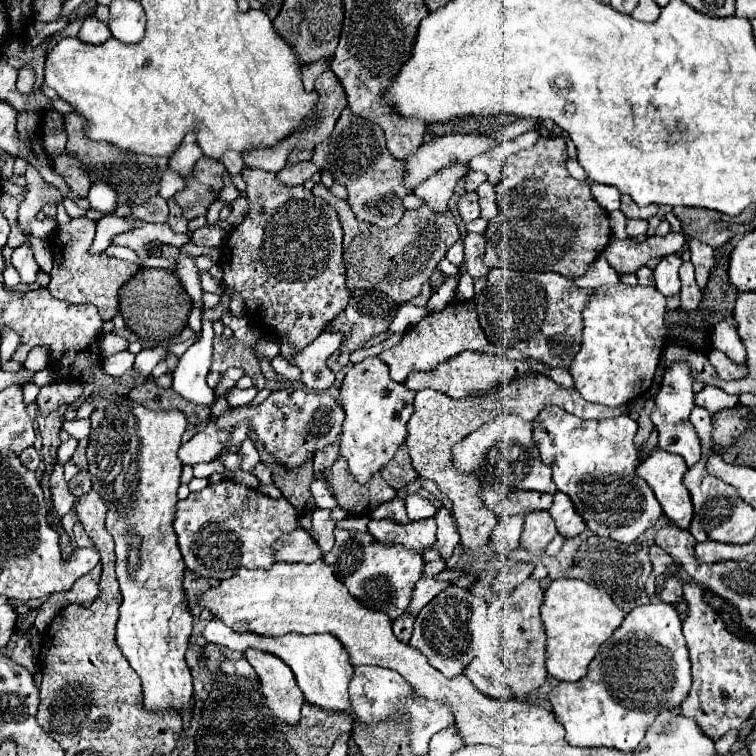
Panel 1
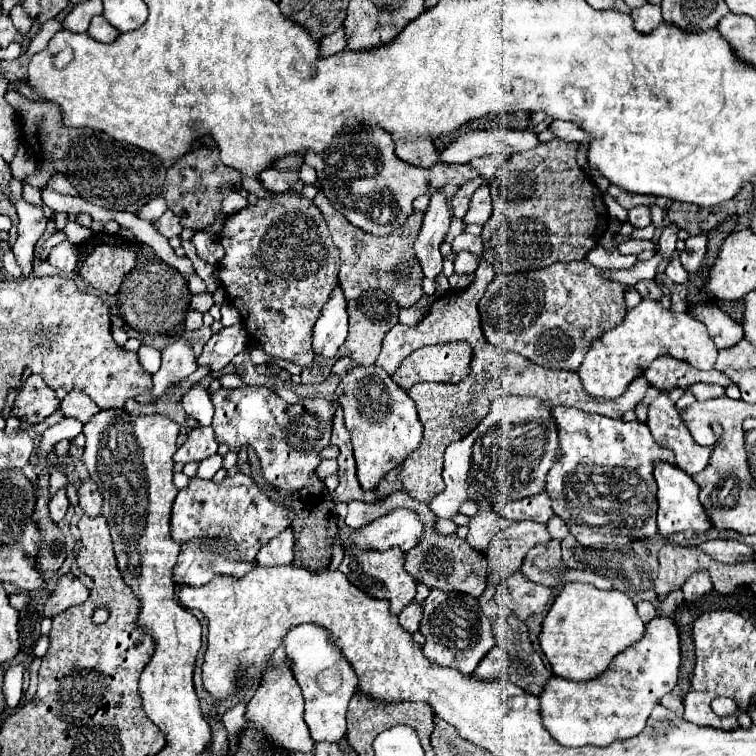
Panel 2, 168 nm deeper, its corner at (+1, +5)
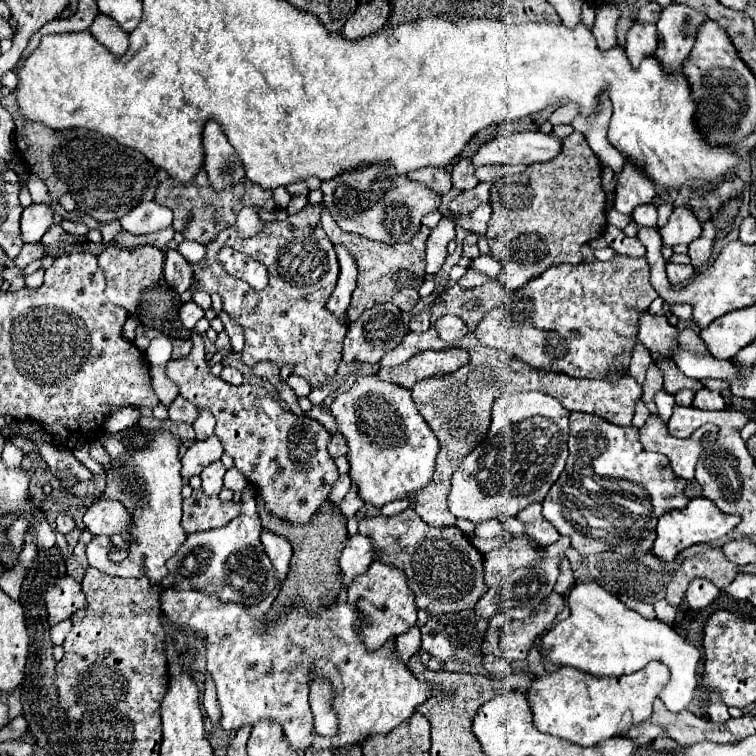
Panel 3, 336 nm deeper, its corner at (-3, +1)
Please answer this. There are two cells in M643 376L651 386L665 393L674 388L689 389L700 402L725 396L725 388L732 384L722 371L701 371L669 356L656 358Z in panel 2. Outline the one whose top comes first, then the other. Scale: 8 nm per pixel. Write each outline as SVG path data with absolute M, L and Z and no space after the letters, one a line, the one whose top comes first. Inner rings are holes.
M669 356L658 357L644 370L643 376L651 386L659 388L660 391L670 391L674 388L687 390L693 384L719 384L726 388L732 384L722 374L722 371L701 371L694 369L691 364L683 360Z
M698 383L690 386L689 390L696 397L696 400L700 402L725 396L725 388L719 384Z

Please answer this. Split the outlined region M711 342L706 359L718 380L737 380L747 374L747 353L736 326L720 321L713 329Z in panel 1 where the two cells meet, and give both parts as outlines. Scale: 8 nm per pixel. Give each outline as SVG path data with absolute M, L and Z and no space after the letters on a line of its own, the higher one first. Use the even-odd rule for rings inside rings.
M720 321L713 329L711 342L712 347L723 351L733 363L739 366L746 366L747 353L736 331L736 326L726 321Z
M711 347L706 353L706 359L711 371L720 381L741 379L748 372L747 366L739 366L733 363L723 351Z

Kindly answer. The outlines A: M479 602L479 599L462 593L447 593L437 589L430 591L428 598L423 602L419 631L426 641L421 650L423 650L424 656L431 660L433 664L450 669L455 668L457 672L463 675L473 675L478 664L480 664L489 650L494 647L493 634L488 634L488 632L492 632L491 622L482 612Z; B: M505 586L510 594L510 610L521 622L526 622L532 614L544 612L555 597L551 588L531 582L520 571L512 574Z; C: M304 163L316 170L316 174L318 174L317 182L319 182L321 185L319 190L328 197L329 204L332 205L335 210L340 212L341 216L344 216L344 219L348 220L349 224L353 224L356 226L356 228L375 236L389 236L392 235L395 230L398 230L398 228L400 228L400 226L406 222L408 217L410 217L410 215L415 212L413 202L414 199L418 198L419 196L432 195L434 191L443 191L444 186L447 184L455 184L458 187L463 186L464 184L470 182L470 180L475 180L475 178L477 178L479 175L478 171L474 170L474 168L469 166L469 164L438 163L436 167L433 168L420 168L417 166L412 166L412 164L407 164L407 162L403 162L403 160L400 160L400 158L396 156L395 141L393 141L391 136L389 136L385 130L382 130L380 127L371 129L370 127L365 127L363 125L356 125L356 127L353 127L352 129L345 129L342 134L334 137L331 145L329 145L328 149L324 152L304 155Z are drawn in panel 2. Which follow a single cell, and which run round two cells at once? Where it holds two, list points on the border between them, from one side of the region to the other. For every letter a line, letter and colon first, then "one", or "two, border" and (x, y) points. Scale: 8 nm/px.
A: one
B: one
C: one

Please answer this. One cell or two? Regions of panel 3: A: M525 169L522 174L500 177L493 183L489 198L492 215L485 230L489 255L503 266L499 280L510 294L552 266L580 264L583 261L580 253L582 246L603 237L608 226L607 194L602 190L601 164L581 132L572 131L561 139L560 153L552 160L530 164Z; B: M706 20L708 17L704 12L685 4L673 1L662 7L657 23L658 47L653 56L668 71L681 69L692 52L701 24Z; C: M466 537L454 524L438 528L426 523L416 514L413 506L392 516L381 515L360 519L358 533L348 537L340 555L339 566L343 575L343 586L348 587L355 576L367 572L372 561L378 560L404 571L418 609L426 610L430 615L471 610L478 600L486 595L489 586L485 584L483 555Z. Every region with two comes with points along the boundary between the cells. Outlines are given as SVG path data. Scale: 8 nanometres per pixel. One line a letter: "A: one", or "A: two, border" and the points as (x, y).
A: one
B: one
C: two, border (358, 533), (362, 533), (371, 540), (375, 559)

